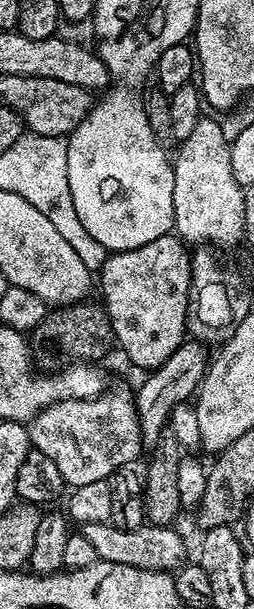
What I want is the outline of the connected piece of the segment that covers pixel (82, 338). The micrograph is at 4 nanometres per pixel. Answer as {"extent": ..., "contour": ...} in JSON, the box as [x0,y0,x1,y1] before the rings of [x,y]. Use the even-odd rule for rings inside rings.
{"extent":[29,301,115,369],"contour":[[[84,301],[64,303],[48,310],[47,316],[29,332],[31,353],[36,364],[43,369],[62,369],[73,363],[94,364],[113,351],[115,334],[102,302]]]}

